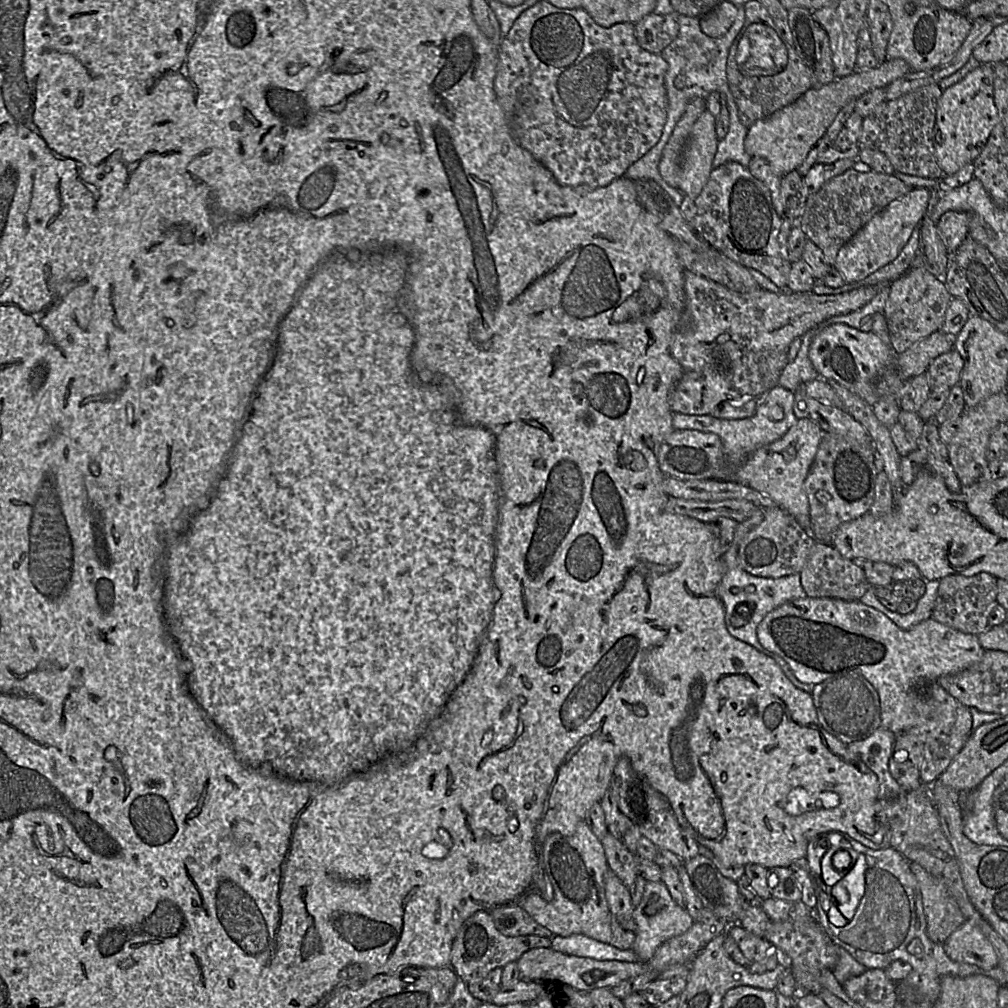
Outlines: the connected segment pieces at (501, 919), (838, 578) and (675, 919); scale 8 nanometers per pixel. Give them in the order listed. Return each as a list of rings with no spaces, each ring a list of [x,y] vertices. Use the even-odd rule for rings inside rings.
[[[508,904],[490,911],[496,929],[508,937],[536,935],[552,938],[554,934],[538,924],[520,904]]]
[[[816,542],[800,572],[801,585],[810,598],[832,598],[846,601],[861,600],[870,588],[861,562],[844,558],[831,544]]]
[[[660,880],[647,882],[641,901],[632,912],[637,935],[632,950],[641,962],[648,963],[656,950],[668,939],[685,933],[694,924],[693,918],[684,906],[678,905],[671,897],[666,885]]]

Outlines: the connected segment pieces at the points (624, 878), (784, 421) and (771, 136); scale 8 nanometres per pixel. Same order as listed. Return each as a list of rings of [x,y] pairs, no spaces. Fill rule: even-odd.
[[[609,832],[601,840],[608,868],[612,870],[621,882],[629,889],[634,888],[637,877],[636,854]]]
[[[777,385],[757,398],[756,412],[750,418],[728,420],[719,419],[712,415],[674,413],[673,427],[677,430],[698,430],[717,434],[722,440],[727,462],[732,464],[742,463],[749,453],[779,440],[798,421],[793,409],[795,392]],[[770,402],[775,402],[782,408],[783,418],[781,420],[773,421],[768,418],[769,408],[767,404]]]
[[[900,58],[887,59],[872,69],[858,70],[824,85],[814,85],[790,105],[753,123],[747,131],[745,150],[751,157],[766,159],[781,177],[797,170],[815,143],[825,134],[838,113],[866,92],[886,88],[911,70]]]

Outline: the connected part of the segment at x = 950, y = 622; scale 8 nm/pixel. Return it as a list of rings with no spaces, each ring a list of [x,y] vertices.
[[[988,573],[965,577],[950,575],[939,580],[939,587],[931,619],[959,632],[980,635],[993,626],[988,624],[990,612],[997,603],[997,578]]]

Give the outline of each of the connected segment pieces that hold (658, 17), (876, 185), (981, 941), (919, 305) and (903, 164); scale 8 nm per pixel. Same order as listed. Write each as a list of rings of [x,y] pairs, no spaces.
[[[650,13],[634,24],[639,46],[652,54],[660,54],[678,35],[676,15]]]
[[[848,169],[826,182],[807,198],[799,225],[808,240],[816,244],[833,266],[839,250],[877,213],[892,201],[909,193],[913,187],[893,175],[879,172],[858,172]]]
[[[965,920],[943,945],[945,953],[953,961],[976,965],[984,970],[998,966],[994,947],[973,921]]]
[[[912,268],[890,283],[889,296],[882,313],[886,319],[893,352],[896,355],[902,354],[915,342],[940,331],[952,298],[945,284],[927,268]]]
[[[937,84],[923,86],[894,100],[884,100],[871,114],[863,118],[859,147],[878,150],[892,164],[895,171],[922,178],[940,179],[945,176],[937,164],[933,149],[933,129],[936,107],[943,90]]]

